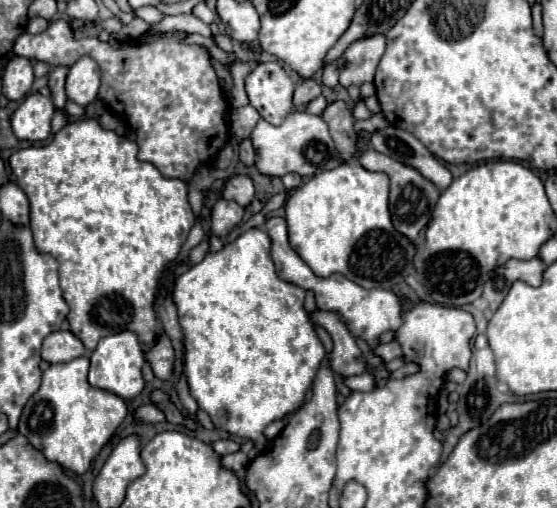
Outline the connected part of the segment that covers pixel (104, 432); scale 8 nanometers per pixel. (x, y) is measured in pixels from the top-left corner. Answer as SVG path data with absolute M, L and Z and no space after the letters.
M82 356L64 364L52 364L42 372L42 386L26 402L18 424L18 432L40 450L46 460L74 474L84 474L90 468L92 460L128 414L126 402L120 396L88 384L88 364L88 356Z

